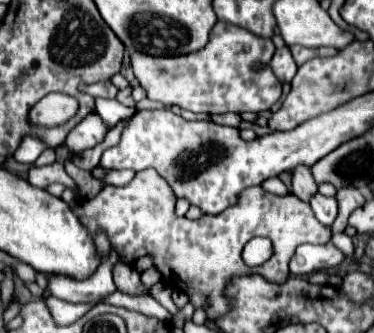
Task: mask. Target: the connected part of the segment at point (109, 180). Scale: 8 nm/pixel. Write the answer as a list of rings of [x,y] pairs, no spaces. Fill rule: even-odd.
[[[110,170],[103,179],[106,185],[125,186],[135,176],[132,170]]]

